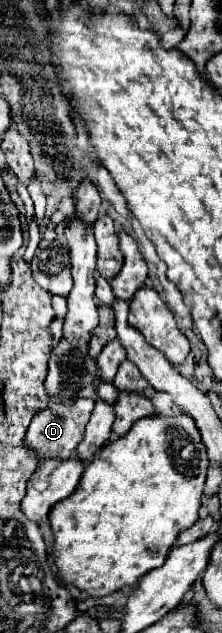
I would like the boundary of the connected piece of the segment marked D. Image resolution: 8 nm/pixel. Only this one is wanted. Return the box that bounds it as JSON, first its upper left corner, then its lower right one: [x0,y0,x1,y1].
[26,398,94,458]

